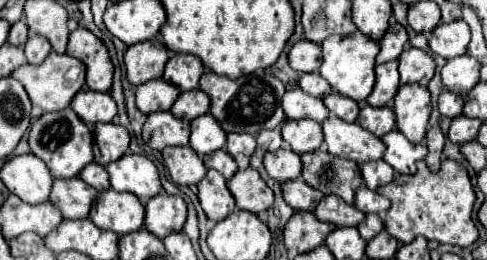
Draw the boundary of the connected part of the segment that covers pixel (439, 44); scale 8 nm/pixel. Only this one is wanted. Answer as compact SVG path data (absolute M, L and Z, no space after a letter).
M464 21L442 23L430 33L430 39L428 39L430 51L444 59L464 55L468 43L470 43L470 29Z

